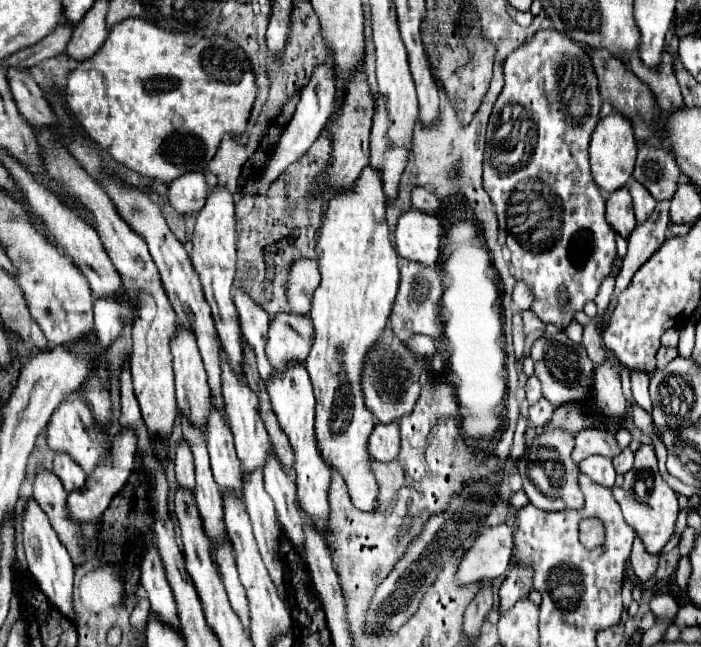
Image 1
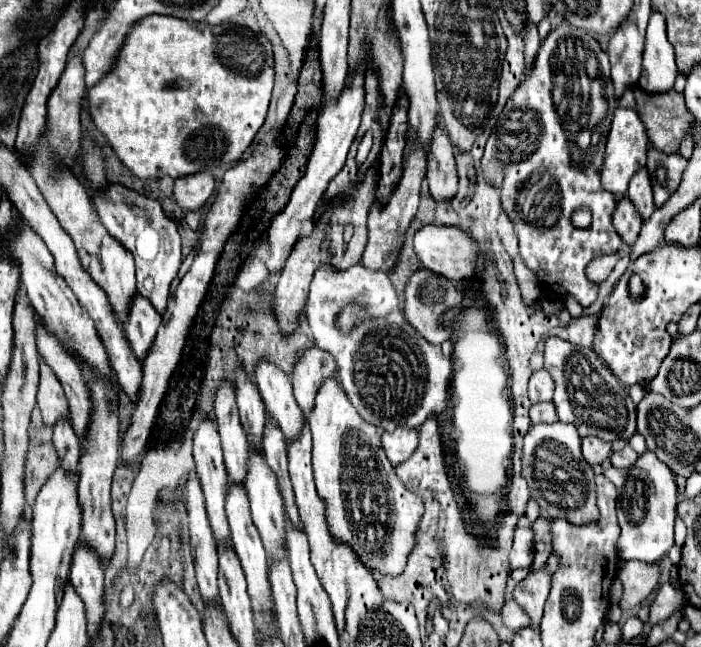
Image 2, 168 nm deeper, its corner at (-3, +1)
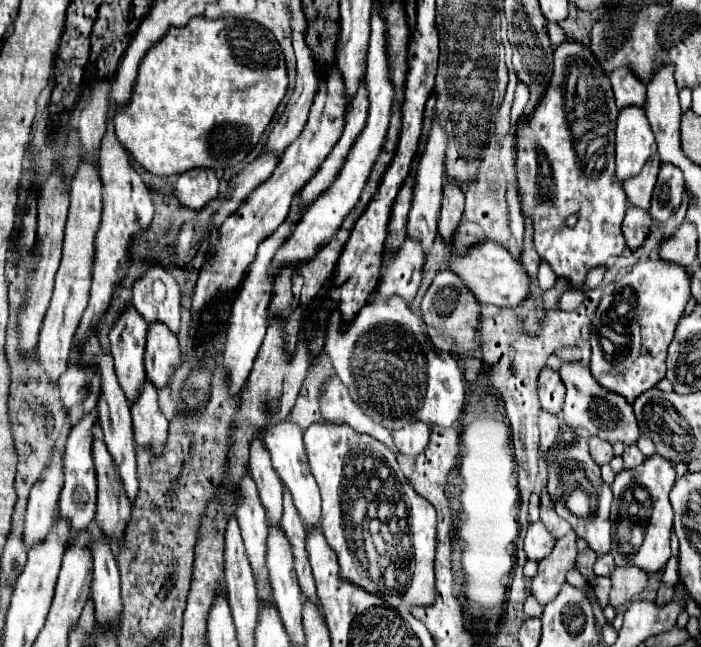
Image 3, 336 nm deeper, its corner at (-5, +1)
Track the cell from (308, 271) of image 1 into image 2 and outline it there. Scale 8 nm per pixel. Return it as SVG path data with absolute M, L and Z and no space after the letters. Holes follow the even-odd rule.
M363 264L343 272L327 266L319 268L311 282L305 314L315 344L333 354L343 390L365 422L393 432L399 426L419 428L429 416L447 410L451 360L405 322L399 296L385 272L369 270ZM347 302L357 302L371 314L369 322L361 322L361 326L343 334L337 328L337 318Z

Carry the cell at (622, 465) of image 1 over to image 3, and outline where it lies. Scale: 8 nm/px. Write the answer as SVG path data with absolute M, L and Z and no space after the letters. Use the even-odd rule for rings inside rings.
M627 446L627 448L625 448L625 452L623 452L625 468L635 468L635 466L639 466L643 460L645 460L645 456L639 452L637 446Z

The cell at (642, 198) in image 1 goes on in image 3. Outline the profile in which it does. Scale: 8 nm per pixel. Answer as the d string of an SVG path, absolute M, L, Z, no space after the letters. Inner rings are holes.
M653 154L647 160L647 164L643 166L643 170L635 178L629 178L627 182L623 182L627 198L629 198L629 202L633 206L643 208L643 210L651 208L651 196L653 196L653 188L655 188L659 164L661 164L659 154Z

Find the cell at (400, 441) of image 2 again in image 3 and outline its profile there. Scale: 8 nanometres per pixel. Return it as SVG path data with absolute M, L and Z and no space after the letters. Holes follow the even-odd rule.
M413 422L403 426L401 430L393 432L393 442L395 448L399 450L401 456L417 456L425 450L429 442L429 426L423 422Z

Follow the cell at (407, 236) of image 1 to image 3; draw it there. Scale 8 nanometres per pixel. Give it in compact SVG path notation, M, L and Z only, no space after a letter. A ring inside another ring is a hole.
M483 240L479 244L469 246L465 252L457 252L451 250L447 254L447 268L451 272L455 272L463 284L475 294L475 298L479 302L487 302L487 304L495 304L495 306L517 306L527 294L529 294L529 276L525 274L521 262L511 256L511 252L507 248L503 248L501 244L493 242L493 240Z

